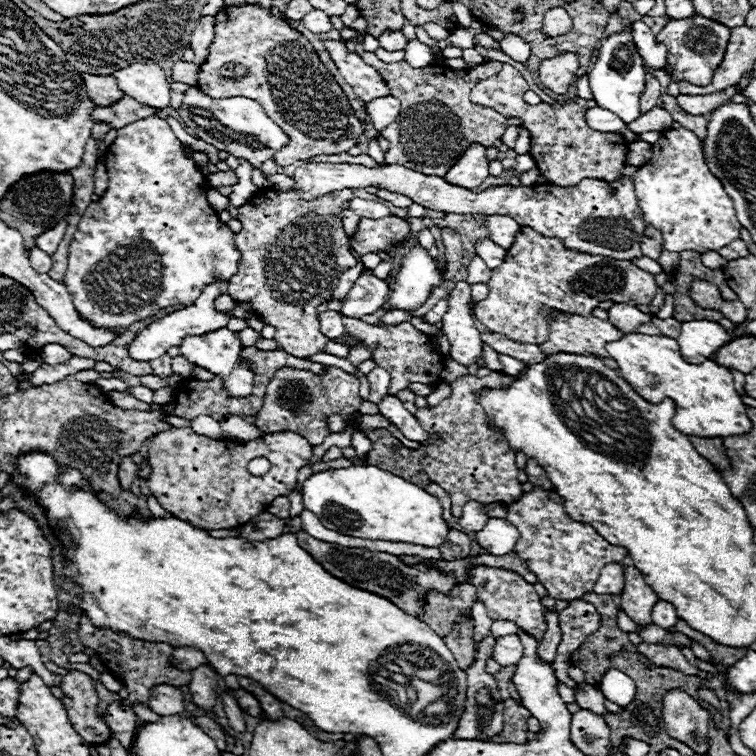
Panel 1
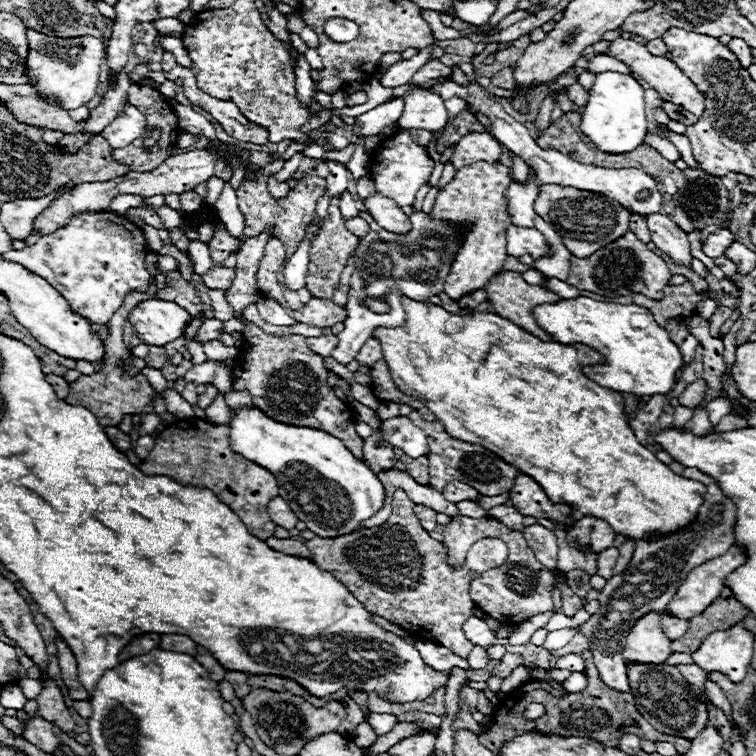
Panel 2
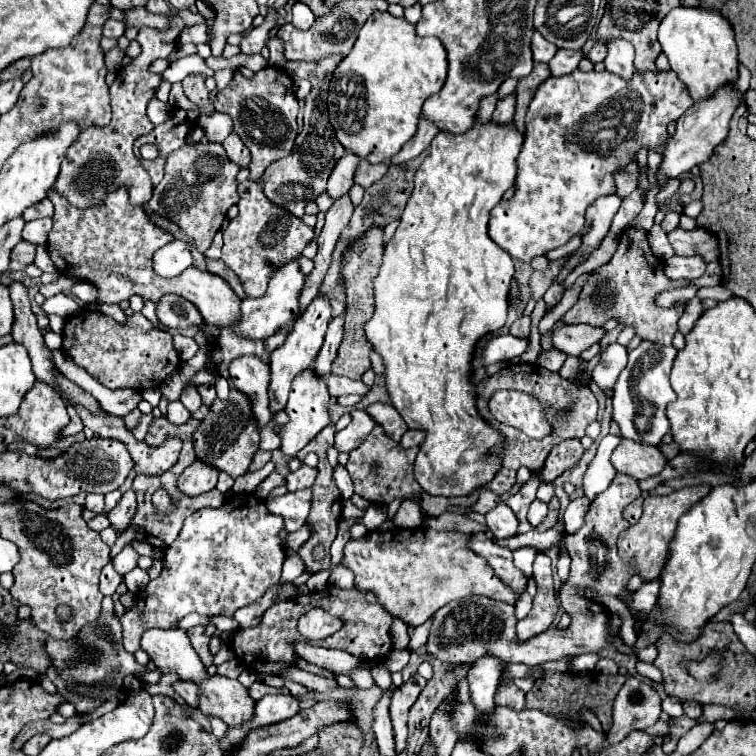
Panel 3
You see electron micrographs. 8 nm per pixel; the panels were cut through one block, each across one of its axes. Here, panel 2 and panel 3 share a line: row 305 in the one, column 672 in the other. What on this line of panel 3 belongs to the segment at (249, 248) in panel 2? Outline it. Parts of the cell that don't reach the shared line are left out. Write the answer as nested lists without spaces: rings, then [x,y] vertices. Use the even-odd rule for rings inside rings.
[[[678,226],[668,234],[668,240],[670,246],[678,250],[678,256],[702,256],[704,262],[718,260],[718,242],[704,230],[684,230]]]

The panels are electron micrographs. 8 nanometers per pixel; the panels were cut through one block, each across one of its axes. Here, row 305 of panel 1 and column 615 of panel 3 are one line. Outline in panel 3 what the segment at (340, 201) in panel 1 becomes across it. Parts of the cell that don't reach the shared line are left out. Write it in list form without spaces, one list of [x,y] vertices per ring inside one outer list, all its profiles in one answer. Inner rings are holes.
[[[628,228],[620,234],[618,248],[612,260],[588,274],[576,304],[562,316],[564,324],[590,324],[602,326],[608,320],[618,320],[618,324],[626,328],[634,328],[636,336],[642,340],[658,342],[670,346],[672,336],[678,330],[678,318],[684,312],[684,302],[672,308],[658,308],[654,304],[654,296],[662,290],[686,286],[688,280],[670,280],[664,274],[664,260],[652,254],[648,246],[648,232],[640,228]]]

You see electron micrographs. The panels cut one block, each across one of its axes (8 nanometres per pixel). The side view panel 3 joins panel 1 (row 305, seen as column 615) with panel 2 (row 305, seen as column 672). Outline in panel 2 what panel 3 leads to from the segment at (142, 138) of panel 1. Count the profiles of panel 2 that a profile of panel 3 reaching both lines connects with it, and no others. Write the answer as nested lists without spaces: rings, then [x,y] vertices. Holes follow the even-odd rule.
[[[80,214],[72,218],[72,222],[54,234],[42,236],[34,246],[26,246],[24,250],[10,250],[4,254],[4,260],[20,262],[22,266],[34,270],[38,276],[46,278],[50,284],[54,284],[66,300],[70,300],[70,306],[78,310],[82,316],[90,318],[96,324],[106,324],[110,316],[122,306],[124,296],[130,290],[144,292],[148,290],[148,272],[144,268],[144,258],[148,254],[148,246],[144,240],[142,230],[130,222],[124,216],[104,216],[104,214]]]

